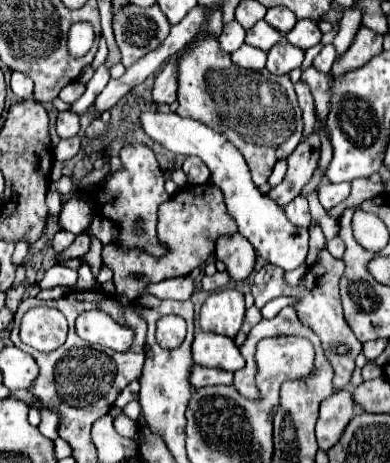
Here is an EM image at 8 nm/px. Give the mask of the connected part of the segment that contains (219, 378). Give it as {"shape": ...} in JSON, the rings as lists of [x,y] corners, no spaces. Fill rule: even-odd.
{"shape":[[[193,364],[189,374],[189,384],[195,390],[207,388],[207,386],[219,386],[219,384],[233,384],[233,372]]]}

